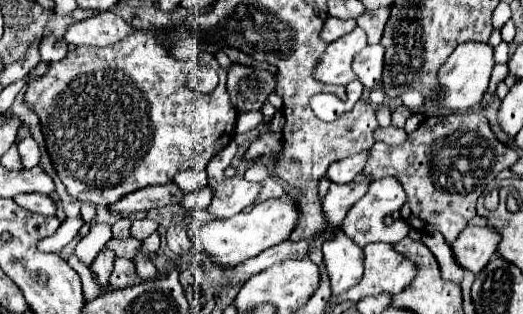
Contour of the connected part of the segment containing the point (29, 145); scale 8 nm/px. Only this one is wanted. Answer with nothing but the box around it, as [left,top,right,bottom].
[18,137,40,169]

